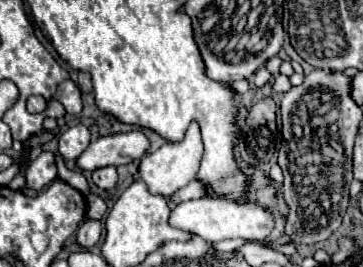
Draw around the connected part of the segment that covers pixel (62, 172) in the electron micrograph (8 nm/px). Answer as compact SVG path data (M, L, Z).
M57 155L57 167L59 167L59 179L63 179L63 181L69 183L71 187L79 189L83 195L89 195L87 179L85 179L85 175L83 175L79 169L69 169L59 155Z

